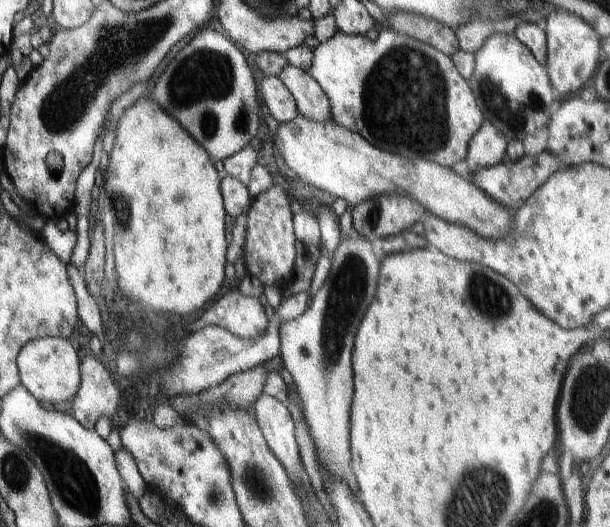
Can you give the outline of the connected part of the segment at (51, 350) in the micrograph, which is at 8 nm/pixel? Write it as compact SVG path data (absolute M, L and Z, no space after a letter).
M48 336L29 340L20 349L16 361L22 387L26 388L38 403L69 404L78 394L81 382L80 360L68 339Z

